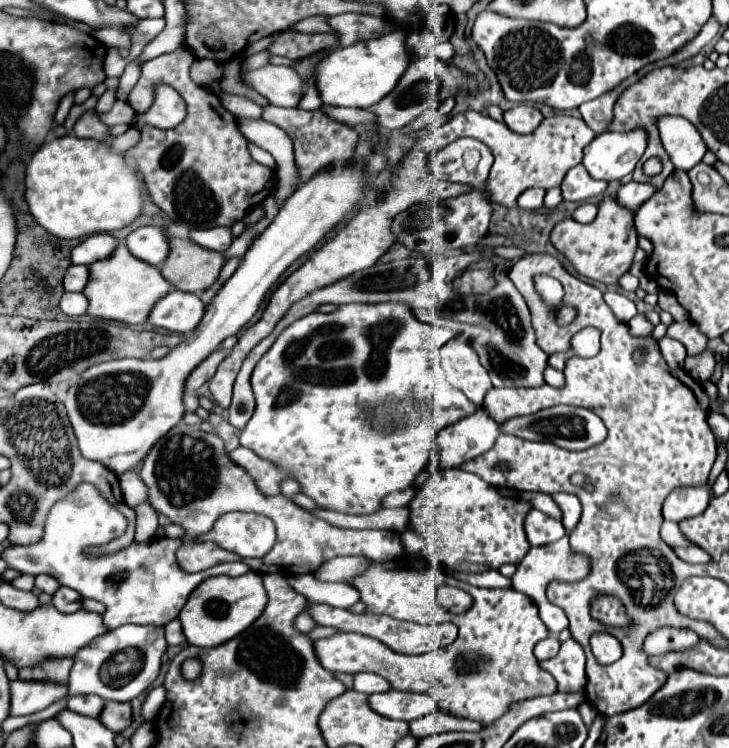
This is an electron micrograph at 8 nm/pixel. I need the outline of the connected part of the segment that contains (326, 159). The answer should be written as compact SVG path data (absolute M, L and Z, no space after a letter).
M266 106L264 120L280 126L294 142L294 156L296 156L296 168L298 168L298 184L312 178L322 166L328 166L338 160L350 160L356 152L358 144L358 132L338 120L332 120L322 110L298 110L298 108L282 108L278 106Z

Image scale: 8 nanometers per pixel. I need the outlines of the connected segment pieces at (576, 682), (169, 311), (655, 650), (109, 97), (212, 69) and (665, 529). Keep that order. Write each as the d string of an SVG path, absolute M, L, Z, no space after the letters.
M573 638L561 644L557 656L542 662L542 668L548 670L562 692L584 690L586 686L586 655L581 645Z
M172 290L154 306L148 320L158 328L188 334L200 324L204 312L206 304L200 300L198 294Z
M658 628L652 632L644 648L650 656L666 654L666 652L680 652L680 650L692 650L700 642L698 634L692 634L692 630L678 630L678 628Z
M108 88L108 90L100 96L100 100L98 100L98 104L96 104L96 112L98 112L98 114L108 112L108 110L114 106L114 102L116 102L116 90Z
M194 60L192 68L190 68L190 76L196 84L200 86L210 86L212 82L220 80L222 76L222 64L212 62L212 60Z
M664 522L660 536L664 538L664 542L668 542L668 546L690 546L692 544L688 542L688 538L684 538L684 534L680 534L676 522Z

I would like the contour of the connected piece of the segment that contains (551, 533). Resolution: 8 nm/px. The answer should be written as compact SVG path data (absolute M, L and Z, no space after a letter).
M530 510L526 514L524 532L526 532L530 546L544 546L544 544L556 542L566 535L566 529L561 521L540 510Z

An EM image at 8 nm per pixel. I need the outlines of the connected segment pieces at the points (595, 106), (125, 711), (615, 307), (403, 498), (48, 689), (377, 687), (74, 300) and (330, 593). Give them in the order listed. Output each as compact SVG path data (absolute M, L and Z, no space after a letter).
M636 74L634 78L628 78L624 80L618 88L590 100L590 102L584 102L580 106L580 114L584 116L584 122L596 132L596 134L602 134L608 130L610 122L612 122L612 108L616 104L616 98L622 94L624 88L628 88L632 82L636 82L640 78L640 74Z
M108 702L100 714L100 722L112 732L122 732L132 722L132 706L128 702Z
M606 292L604 294L604 300L606 304L612 308L612 312L622 320L622 322L628 322L630 318L634 318L638 312L636 312L636 306L630 298L626 298L624 294L620 292Z
M406 488L402 492L390 494L384 498L384 506L382 508L400 508L400 506L408 506L408 502L414 498L416 490L414 488Z
M10 682L10 716L28 716L64 698L66 686L54 682Z
M362 672L354 676L354 690L364 694L376 694L376 692L388 692L390 684L384 682L384 678L380 678L378 674Z
M64 292L60 300L60 310L68 316L82 316L88 310L88 298L82 292Z
M300 574L288 578L290 586L304 594L314 604L330 604L336 608L350 608L360 600L360 594L354 586L342 582L320 582L314 574Z

